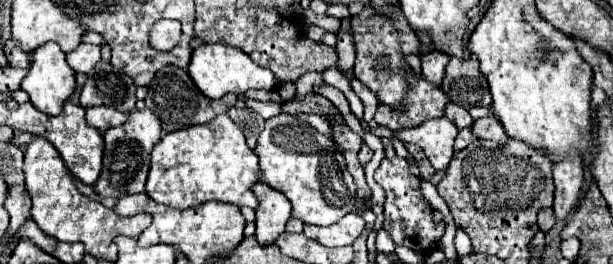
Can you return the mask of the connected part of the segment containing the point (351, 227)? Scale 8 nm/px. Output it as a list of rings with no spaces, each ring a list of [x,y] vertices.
[[[350,212],[332,226],[304,226],[304,234],[324,246],[346,246],[364,230],[364,224],[366,222],[358,216],[358,212]]]

